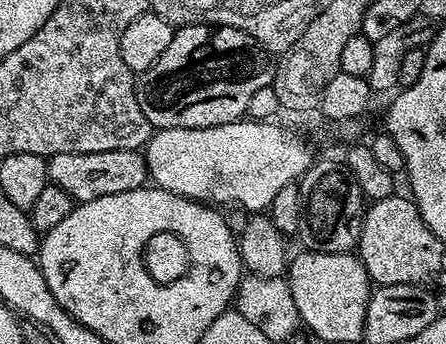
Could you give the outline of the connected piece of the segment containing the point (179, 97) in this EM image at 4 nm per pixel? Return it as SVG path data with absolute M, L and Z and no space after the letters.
M182 25L176 30L167 51L136 78L137 98L143 115L158 129L202 129L240 121L249 112L255 91L273 84L275 57L255 38L229 25Z

